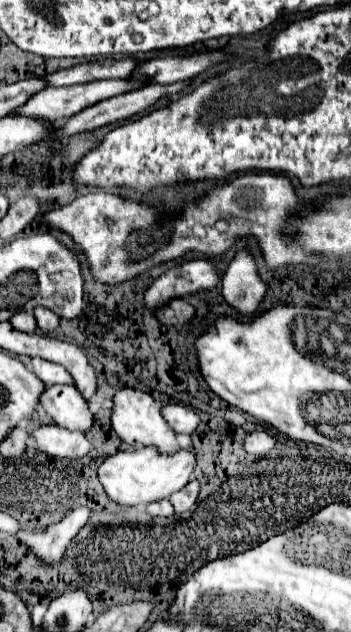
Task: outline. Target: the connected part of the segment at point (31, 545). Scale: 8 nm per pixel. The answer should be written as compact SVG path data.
M81 506L81 508L75 508L61 522L51 524L47 530L43 530L39 534L21 530L17 534L17 538L37 556L37 560L43 566L55 568L63 562L67 546L77 536L77 532L87 524L87 520L89 520L89 510L85 506Z

